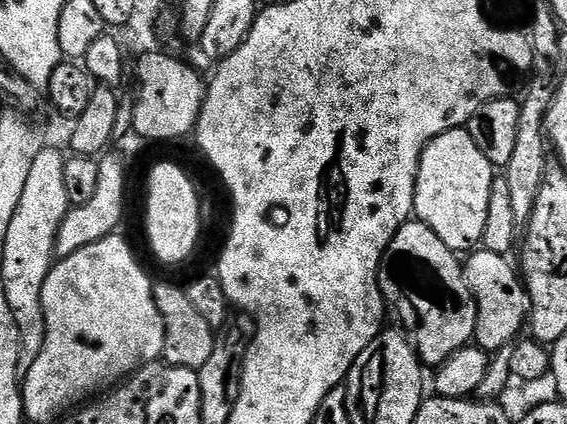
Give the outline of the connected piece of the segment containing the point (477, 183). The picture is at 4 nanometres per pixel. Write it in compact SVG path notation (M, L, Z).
M453 128L439 134L423 150L419 162L413 199L416 219L435 230L452 252L472 253L481 244L483 226L487 226L487 202L491 202L494 175L493 164L483 158L483 150L475 146L468 130Z

